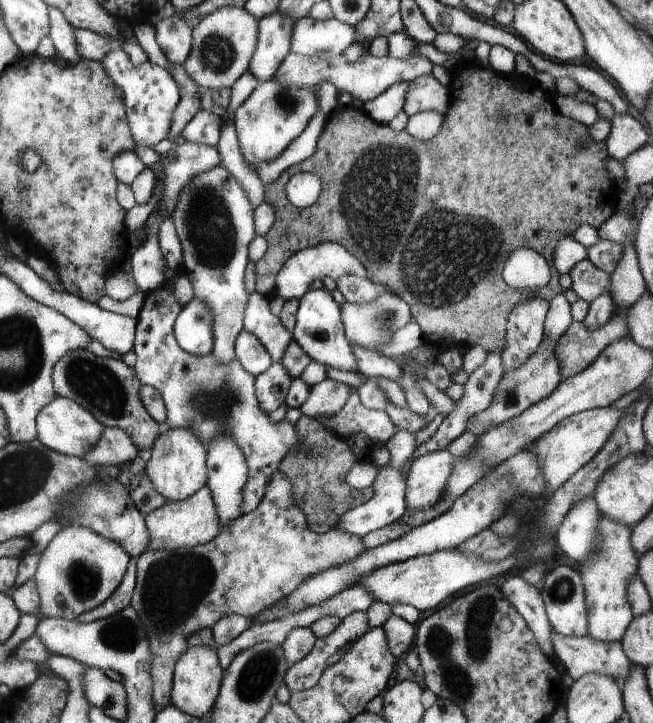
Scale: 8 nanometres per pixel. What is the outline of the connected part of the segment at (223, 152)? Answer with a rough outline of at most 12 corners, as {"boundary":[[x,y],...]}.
{"boundary":[[235,124],[223,126],[219,166],[237,178],[255,210],[265,186],[239,148]]}

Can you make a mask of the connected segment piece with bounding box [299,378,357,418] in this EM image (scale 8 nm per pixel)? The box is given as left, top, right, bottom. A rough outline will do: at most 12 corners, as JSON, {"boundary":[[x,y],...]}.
{"boundary":[[325,378],[299,410],[311,418],[341,410],[353,390]]}

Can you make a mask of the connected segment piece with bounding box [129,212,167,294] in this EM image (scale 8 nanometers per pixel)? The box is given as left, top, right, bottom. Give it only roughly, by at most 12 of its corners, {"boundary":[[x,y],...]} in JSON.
{"boundary":[[163,218],[145,222],[147,238],[129,258],[139,292],[165,282],[157,240]]}

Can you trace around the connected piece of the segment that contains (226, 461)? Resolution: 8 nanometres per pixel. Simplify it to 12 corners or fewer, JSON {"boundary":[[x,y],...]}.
{"boundary":[[231,436],[207,450],[221,528],[241,516],[245,456]]}

